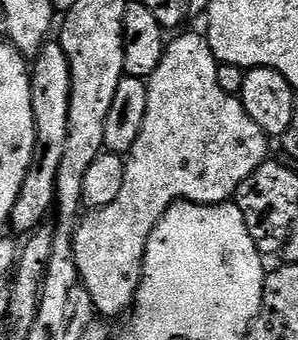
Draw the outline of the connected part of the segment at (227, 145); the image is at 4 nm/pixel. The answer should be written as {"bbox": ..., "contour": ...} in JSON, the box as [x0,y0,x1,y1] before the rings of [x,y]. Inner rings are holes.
{"bbox":[75,34,269,318],"contour":[[[183,34],[166,43],[161,64],[157,72],[146,79],[147,107],[145,124],[141,124],[141,136],[126,155],[125,185],[113,204],[91,210],[80,221],[75,230],[75,255],[81,286],[88,290],[96,311],[107,318],[115,318],[132,309],[139,282],[143,279],[143,257],[153,228],[165,216],[175,202],[200,202],[206,206],[217,206],[220,202],[232,201],[249,176],[257,172],[262,162],[268,161],[267,142],[269,135],[253,124],[249,112],[245,112],[242,101],[236,95],[225,92],[217,84],[220,63],[216,62],[206,37],[199,34]]]}

